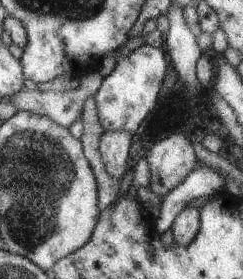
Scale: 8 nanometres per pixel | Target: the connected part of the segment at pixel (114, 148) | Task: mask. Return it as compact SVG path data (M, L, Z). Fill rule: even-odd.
M103 131L98 142L98 150L106 168L106 172L121 180L128 164L128 148L130 148L131 134L124 131Z

